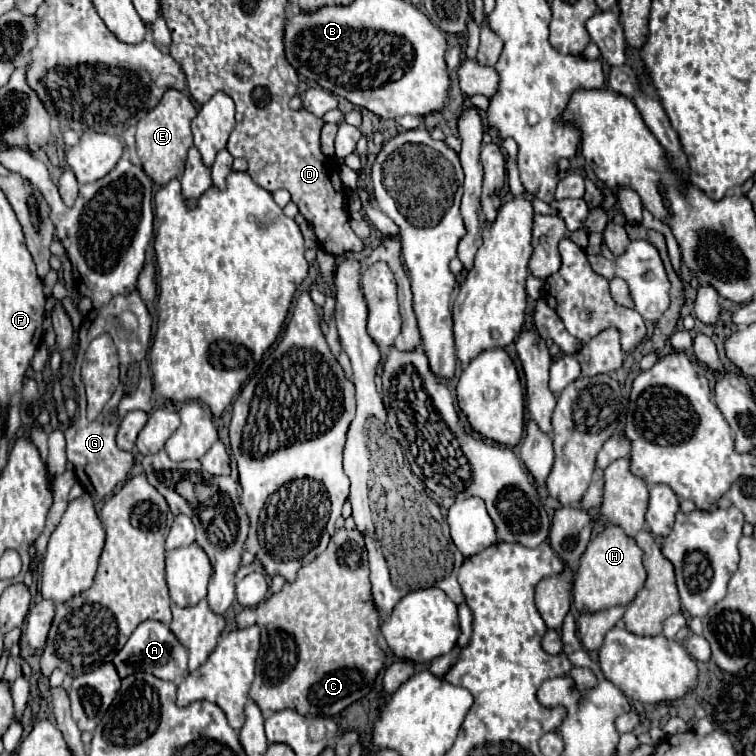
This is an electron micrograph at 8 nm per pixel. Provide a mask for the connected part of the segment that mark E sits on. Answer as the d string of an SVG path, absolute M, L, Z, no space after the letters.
M167 90L161 98L161 102L147 112L143 120L137 122L137 154L141 158L143 170L147 176L159 184L165 186L173 178L183 176L185 160L187 160L187 150L193 146L193 136L191 136L191 120L197 116L195 106L191 104L189 96L181 90Z

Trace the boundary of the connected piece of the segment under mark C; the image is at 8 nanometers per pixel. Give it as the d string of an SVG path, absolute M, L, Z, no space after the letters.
M341 528L335 532L335 536L331 538L327 550L323 554L319 554L319 558L315 558L311 564L303 566L299 572L297 572L297 580L291 582L291 584L285 584L281 588L281 592L273 594L271 598L267 598L265 602L261 602L257 606L257 626L261 628L261 650L259 650L259 658L257 658L257 670L255 670L255 680L253 680L253 686L249 690L249 696L259 702L259 708L263 712L277 712L277 710L285 710L285 708L291 708L291 710L297 710L299 714L315 714L315 716L321 716L321 718L329 718L329 716L337 716L343 708L347 708L349 704L361 700L363 696L367 696L375 684L375 678L379 674L379 670L383 668L385 664L385 652L379 648L377 644L377 636L379 636L379 608L375 606L373 602L373 596L371 596L371 580L369 580L369 562L367 562L367 548L365 548L365 540L363 540L363 534L353 528L353 530L347 530L347 528Z

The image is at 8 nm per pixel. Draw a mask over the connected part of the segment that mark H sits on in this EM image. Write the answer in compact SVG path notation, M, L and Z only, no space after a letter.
M609 526L589 542L585 554L581 556L577 580L573 586L575 606L581 614L601 612L613 606L627 606L645 586L645 578L647 574L643 566L643 552L635 544L635 540L627 538L627 534L619 530L619 526Z

